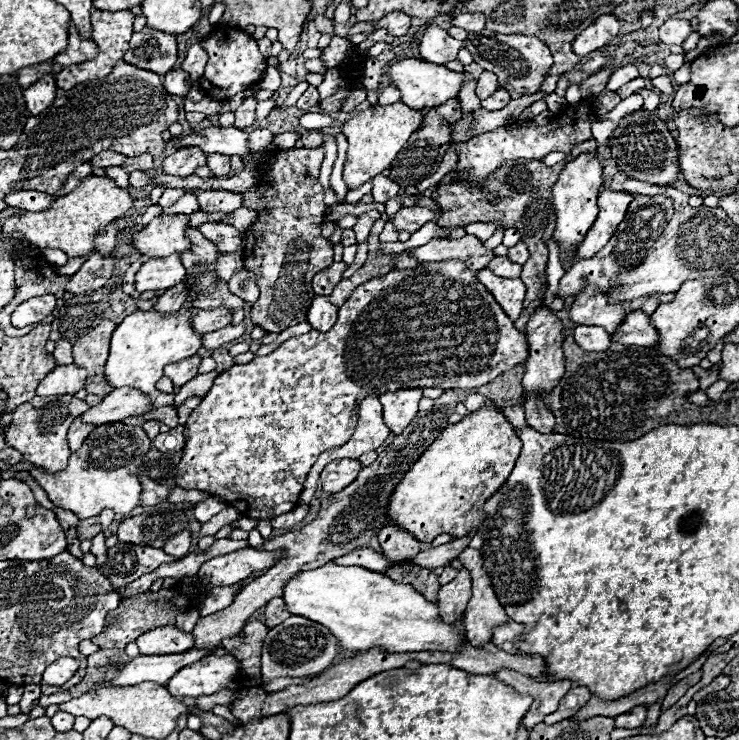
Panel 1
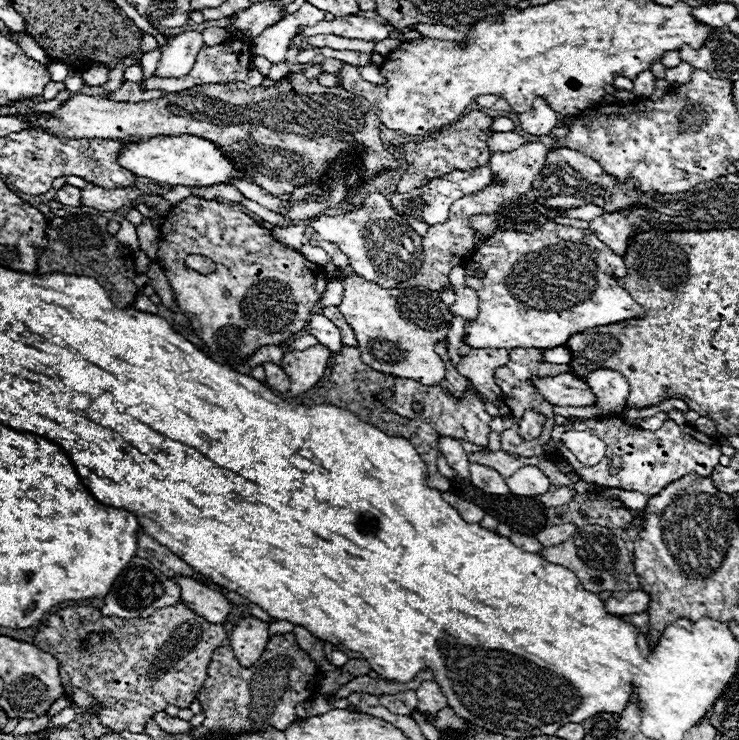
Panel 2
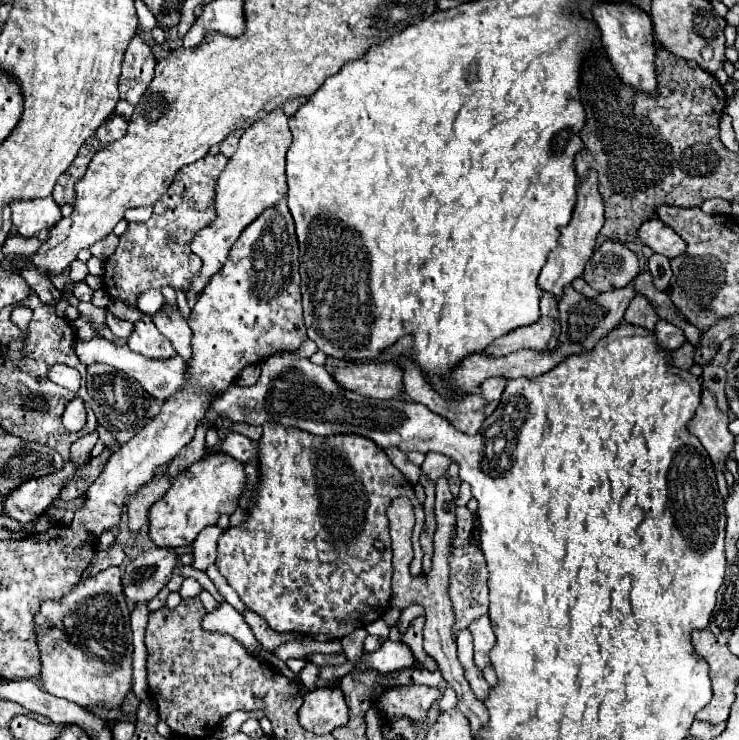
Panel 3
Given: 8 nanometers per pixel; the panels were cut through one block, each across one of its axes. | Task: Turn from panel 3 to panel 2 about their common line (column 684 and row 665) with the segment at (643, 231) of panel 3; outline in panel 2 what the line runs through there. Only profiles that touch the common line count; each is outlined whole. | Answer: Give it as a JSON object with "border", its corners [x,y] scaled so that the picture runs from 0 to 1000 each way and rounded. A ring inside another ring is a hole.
{"border":[[[341,830],[325,832],[309,868],[327,900],[338,900],[357,881],[363,865],[365,865],[363,846],[365,846],[363,841],[355,841]]]}

